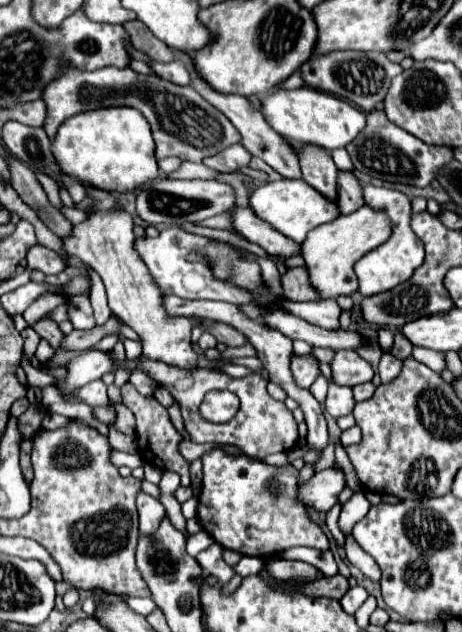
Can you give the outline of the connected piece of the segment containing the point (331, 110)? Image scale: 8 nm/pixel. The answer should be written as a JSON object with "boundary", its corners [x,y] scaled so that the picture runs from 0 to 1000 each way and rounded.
{"boundary":[[[667,136],[641,142],[597,139],[580,146],[571,158],[571,180],[580,180],[576,193],[615,218],[632,218],[632,225],[680,228],[706,237],[745,234],[758,228],[792,199],[792,177],[753,165],[740,155],[727,155],[706,146],[675,142]]]}

